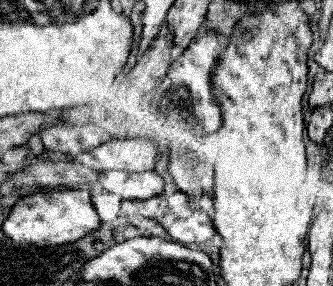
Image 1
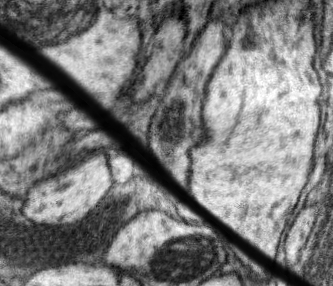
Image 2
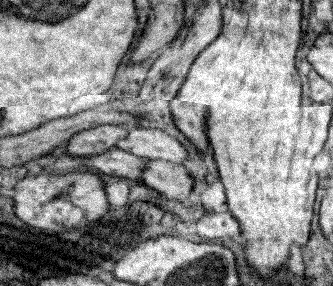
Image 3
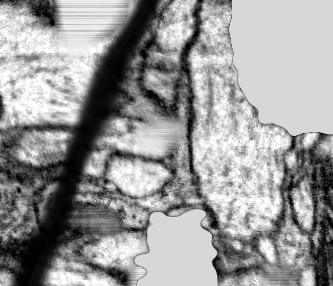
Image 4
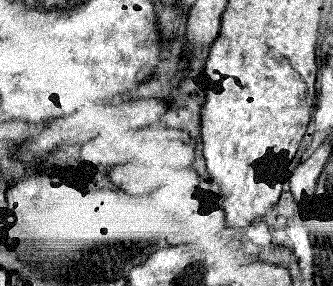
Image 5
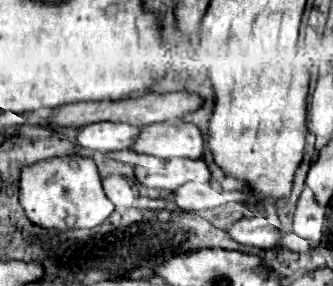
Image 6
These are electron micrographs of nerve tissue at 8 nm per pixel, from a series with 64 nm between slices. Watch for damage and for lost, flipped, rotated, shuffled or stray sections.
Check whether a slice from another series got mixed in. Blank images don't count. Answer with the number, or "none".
none

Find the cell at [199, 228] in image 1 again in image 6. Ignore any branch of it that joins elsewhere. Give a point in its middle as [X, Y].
[260, 232]

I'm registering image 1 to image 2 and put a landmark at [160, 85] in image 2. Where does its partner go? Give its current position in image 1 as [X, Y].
[159, 71]

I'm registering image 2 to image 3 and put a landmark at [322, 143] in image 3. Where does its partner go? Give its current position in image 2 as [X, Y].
[312, 146]

